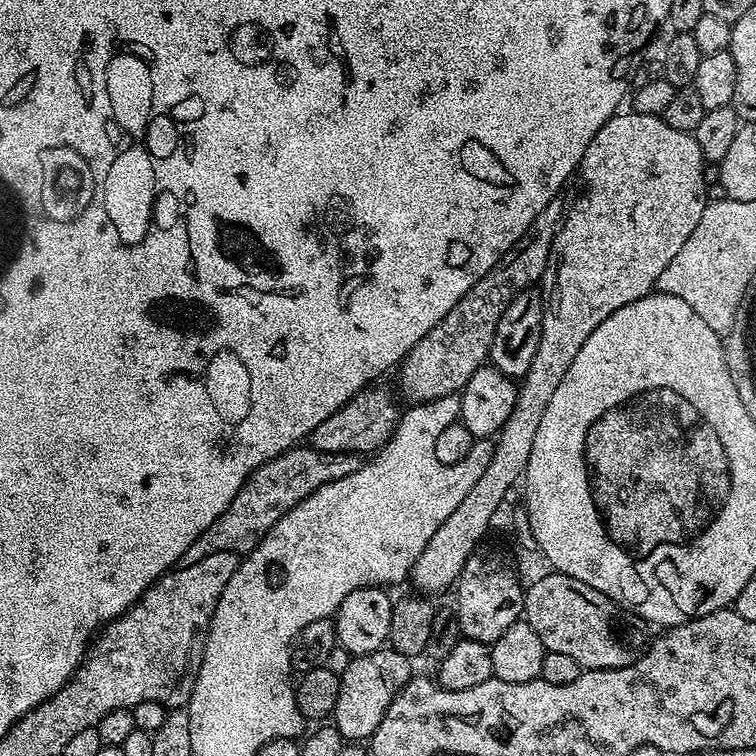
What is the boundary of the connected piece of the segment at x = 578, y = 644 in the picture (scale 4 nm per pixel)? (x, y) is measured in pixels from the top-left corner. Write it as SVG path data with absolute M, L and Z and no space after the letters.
M548 570L545 576L527 585L523 619L542 638L547 651L567 654L584 670L630 666L638 662L650 643L649 629L641 616L617 606L594 586L555 570Z

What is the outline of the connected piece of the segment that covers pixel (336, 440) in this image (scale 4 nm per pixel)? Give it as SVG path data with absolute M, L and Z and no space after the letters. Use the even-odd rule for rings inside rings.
M369 386L360 392L350 402L346 402L326 422L318 422L314 430L306 438L307 443L314 450L322 450L326 454L342 454L355 452L357 454L375 454L383 448L392 437L396 423L400 421L402 408L396 405L397 397L380 386ZM396 399L396 400L395 400Z

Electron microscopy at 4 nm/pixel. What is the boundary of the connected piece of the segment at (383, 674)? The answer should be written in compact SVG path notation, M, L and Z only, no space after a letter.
M390 646L379 648L374 654L351 657L345 672L339 675L338 706L334 706L330 717L345 741L364 742L378 730L382 718L386 718L386 710L390 710L390 702L414 675L408 664L411 664L409 657L398 654Z

